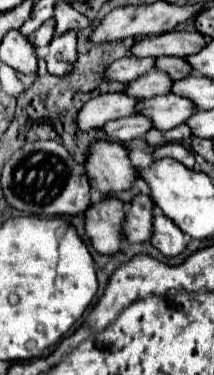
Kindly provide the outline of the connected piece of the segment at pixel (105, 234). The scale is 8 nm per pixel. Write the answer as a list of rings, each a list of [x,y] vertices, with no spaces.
[[[107,196],[87,208],[85,234],[91,246],[99,254],[115,254],[121,246],[121,224],[123,224],[123,202],[115,196]]]

